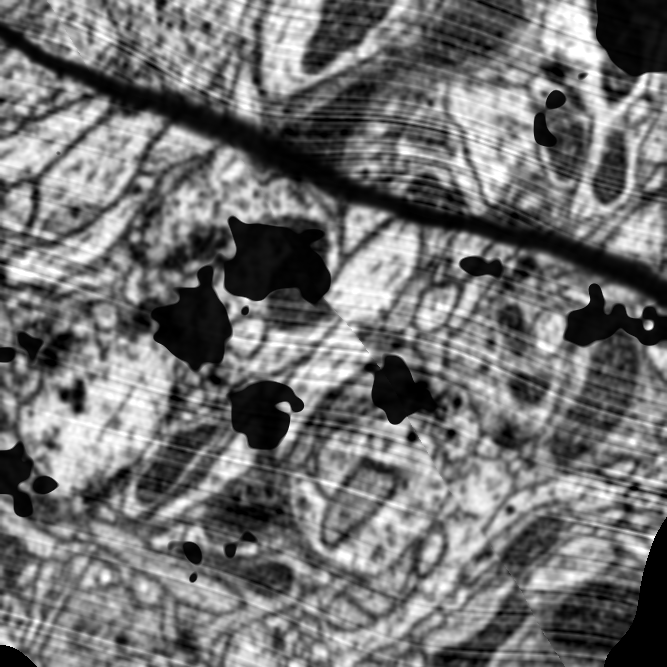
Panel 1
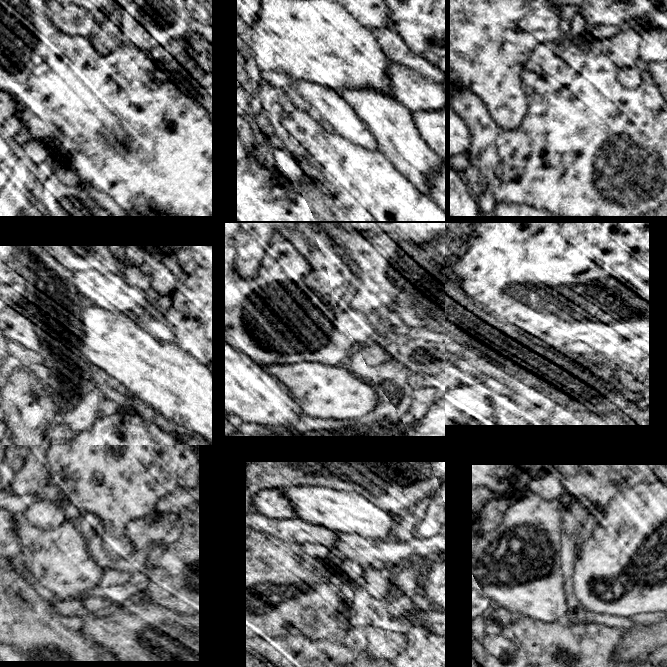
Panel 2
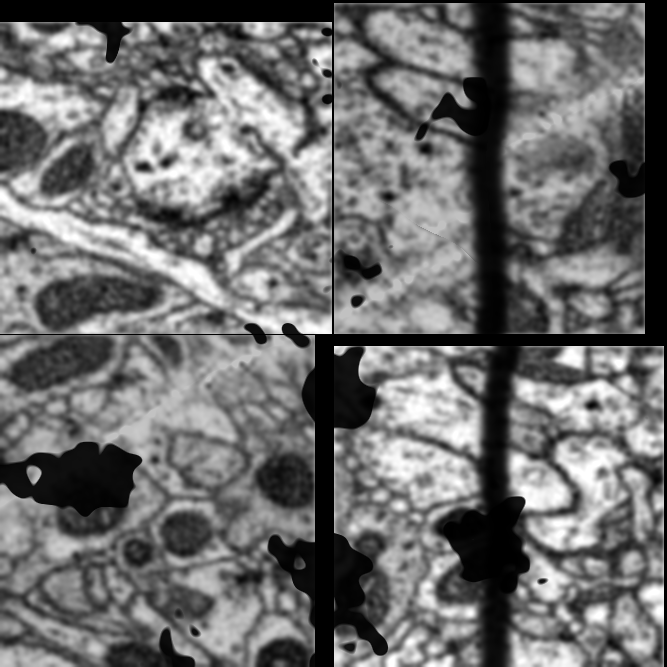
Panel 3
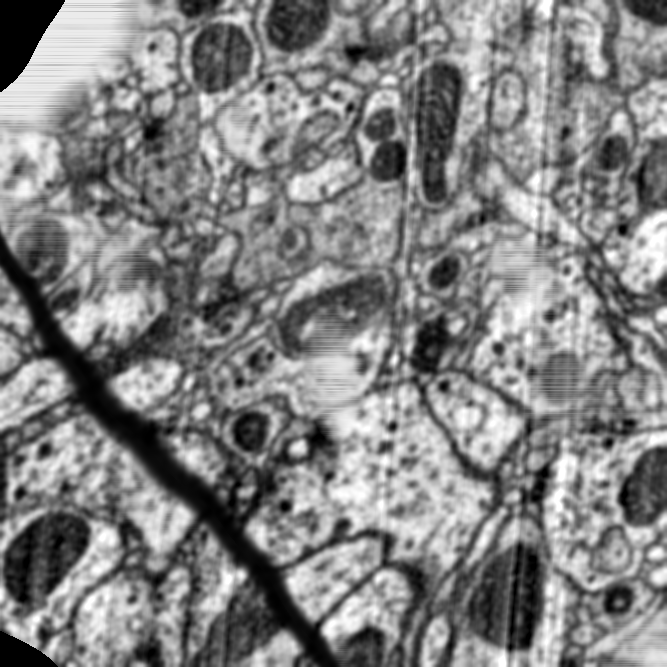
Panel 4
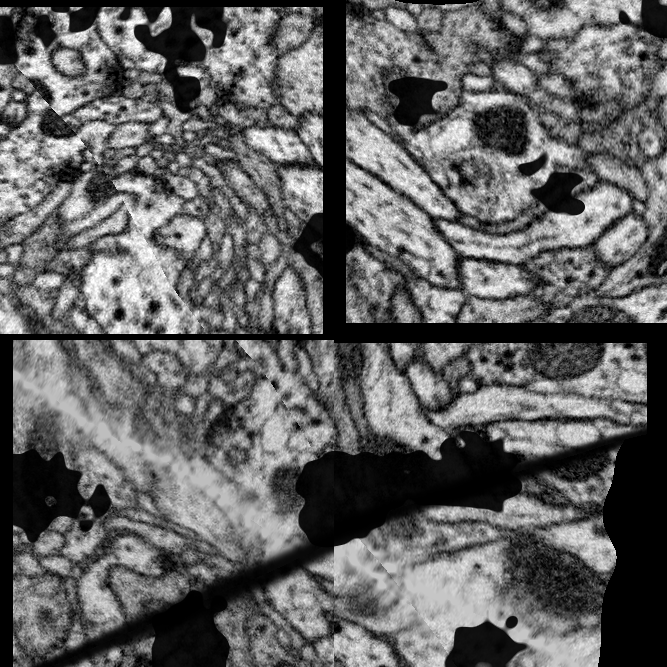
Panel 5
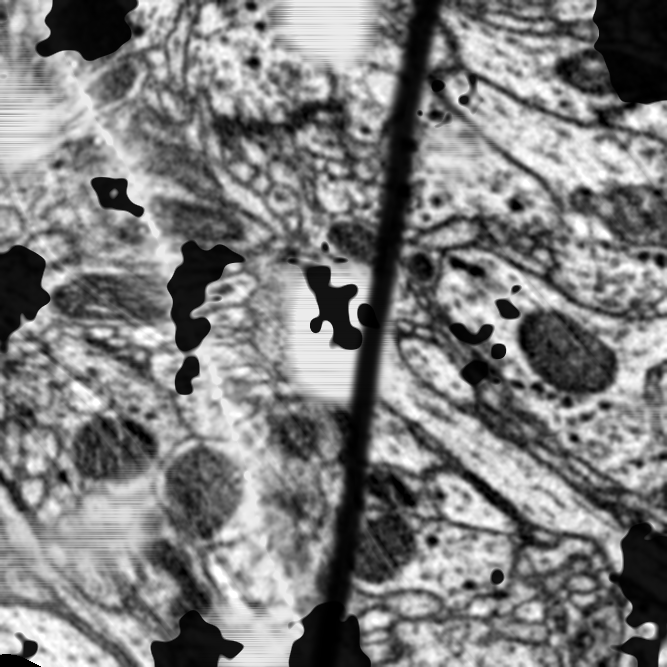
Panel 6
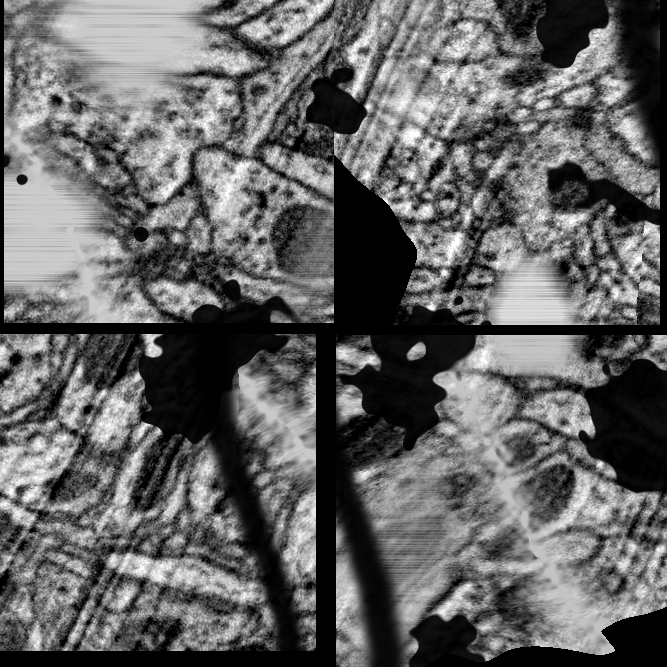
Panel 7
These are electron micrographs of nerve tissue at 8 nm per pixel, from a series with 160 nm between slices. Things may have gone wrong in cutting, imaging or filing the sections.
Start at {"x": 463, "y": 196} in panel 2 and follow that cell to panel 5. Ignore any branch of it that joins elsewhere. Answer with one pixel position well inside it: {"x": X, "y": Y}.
{"x": 432, "y": 390}

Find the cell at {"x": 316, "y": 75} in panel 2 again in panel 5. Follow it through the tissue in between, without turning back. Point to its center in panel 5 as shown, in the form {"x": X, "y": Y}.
{"x": 385, "y": 218}

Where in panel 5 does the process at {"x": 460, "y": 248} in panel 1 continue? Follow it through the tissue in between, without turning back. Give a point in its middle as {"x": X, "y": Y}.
{"x": 363, "y": 656}

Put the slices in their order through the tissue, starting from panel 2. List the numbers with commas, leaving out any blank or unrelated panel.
2, 1, 5, 7, 3, 6, 4

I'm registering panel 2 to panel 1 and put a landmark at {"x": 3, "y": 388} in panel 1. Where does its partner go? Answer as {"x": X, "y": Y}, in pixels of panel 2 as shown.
{"x": 162, "y": 38}

